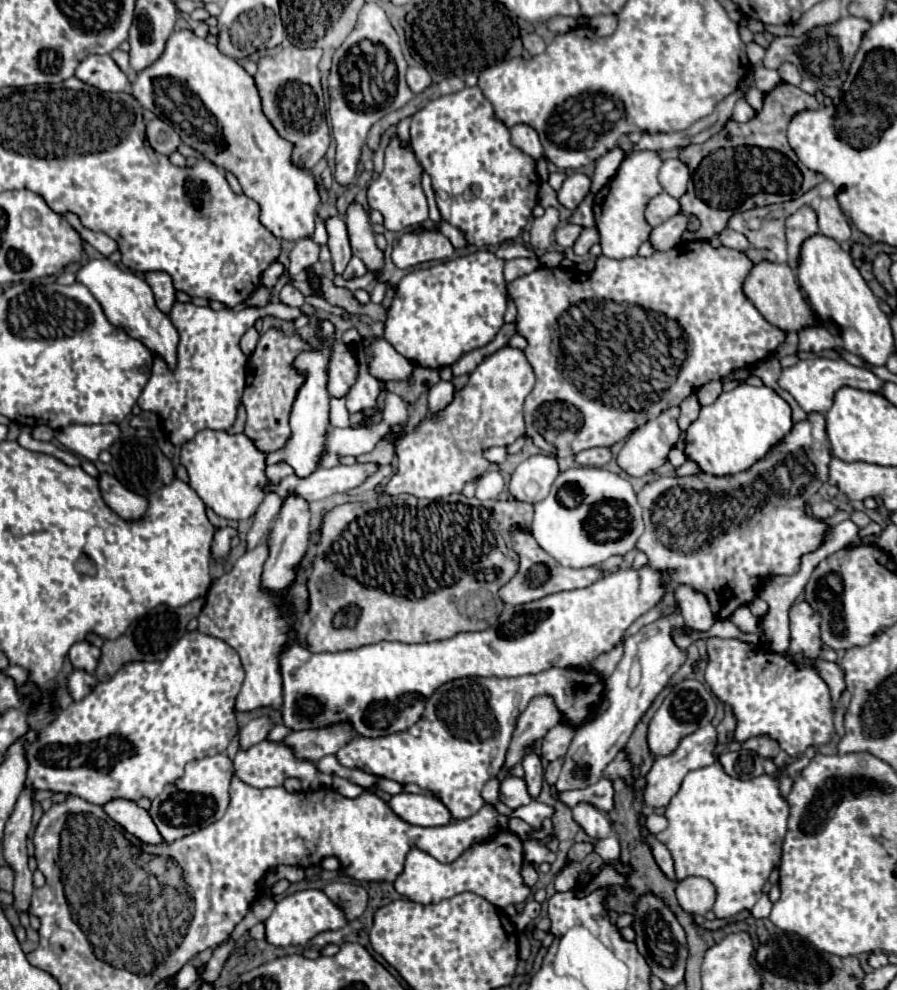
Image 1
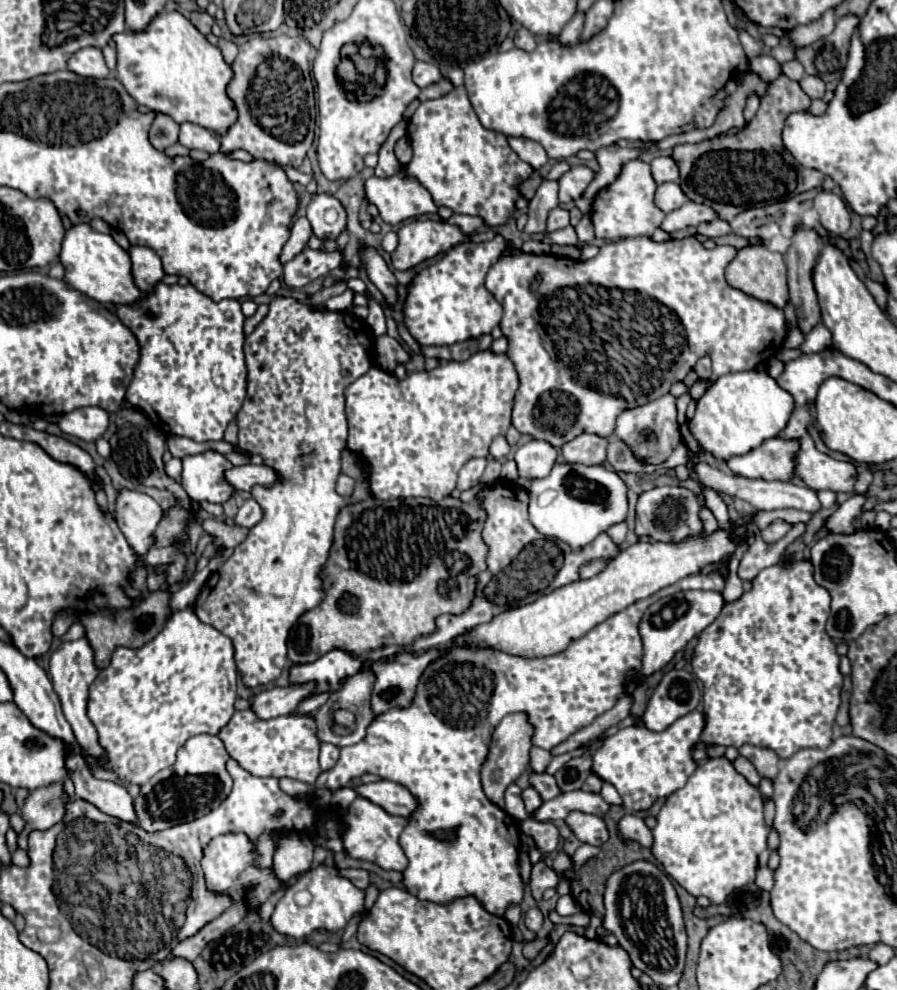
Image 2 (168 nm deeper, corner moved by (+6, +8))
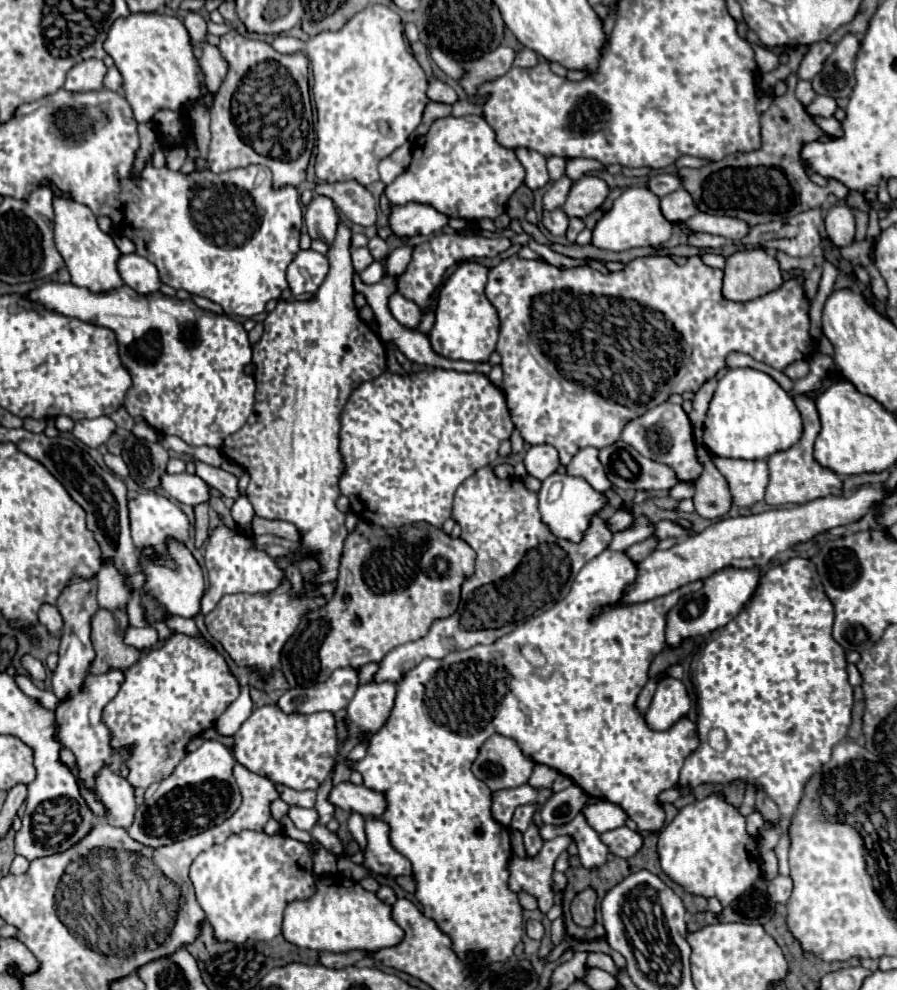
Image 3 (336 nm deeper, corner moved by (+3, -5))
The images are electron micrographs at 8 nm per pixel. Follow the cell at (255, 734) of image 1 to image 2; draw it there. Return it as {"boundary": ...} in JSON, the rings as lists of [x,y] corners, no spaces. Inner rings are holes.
{"boundary":[[[307,684],[307,686],[287,686],[287,688],[277,688],[275,686],[273,690],[265,690],[259,696],[255,696],[253,704],[251,704],[251,710],[263,720],[277,718],[277,716],[287,716],[311,692],[313,692],[311,684]]]}

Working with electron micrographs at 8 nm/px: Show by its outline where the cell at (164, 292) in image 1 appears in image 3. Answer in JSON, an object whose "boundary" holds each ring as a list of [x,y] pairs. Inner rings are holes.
{"boundary":[[[136,253],[120,255],[118,273],[128,287],[134,287],[134,291],[138,291],[142,295],[154,293],[160,289],[160,279],[158,279],[156,267],[148,259],[144,259]]]}

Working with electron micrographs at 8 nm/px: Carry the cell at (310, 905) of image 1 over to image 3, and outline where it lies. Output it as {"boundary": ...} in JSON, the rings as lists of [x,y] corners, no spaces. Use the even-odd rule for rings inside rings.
{"boundary":[[[342,875],[322,877],[318,881],[318,891],[314,897],[310,897],[308,901],[290,903],[284,911],[282,933],[286,941],[298,947],[330,953],[376,953],[380,949],[398,945],[404,937],[402,927],[392,919],[392,907],[380,901],[376,893],[366,891],[360,883]]]}

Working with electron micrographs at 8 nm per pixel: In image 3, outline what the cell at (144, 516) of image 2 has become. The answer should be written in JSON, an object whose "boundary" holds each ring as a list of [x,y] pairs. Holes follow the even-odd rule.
{"boundary":[[[170,543],[170,555],[178,559],[178,571],[166,571],[166,567],[154,567],[154,563],[146,563],[146,589],[172,613],[186,619],[192,619],[200,613],[200,601],[204,597],[204,577],[198,561],[186,547],[178,547],[178,543]]]}

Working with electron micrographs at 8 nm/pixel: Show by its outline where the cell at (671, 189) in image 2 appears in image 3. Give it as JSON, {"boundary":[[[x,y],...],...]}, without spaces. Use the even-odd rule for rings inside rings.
{"boundary":[[[678,189],[666,197],[660,199],[660,209],[662,209],[662,215],[670,221],[670,223],[676,223],[676,221],[686,221],[690,219],[698,209],[690,197],[690,193],[686,189]]]}

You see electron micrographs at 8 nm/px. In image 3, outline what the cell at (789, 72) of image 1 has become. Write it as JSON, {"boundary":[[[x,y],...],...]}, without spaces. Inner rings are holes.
{"boundary":[[[800,81],[798,87],[796,87],[796,99],[798,99],[804,107],[808,107],[808,105],[814,101],[814,97],[816,97],[816,93],[814,93],[810,81]]]}

